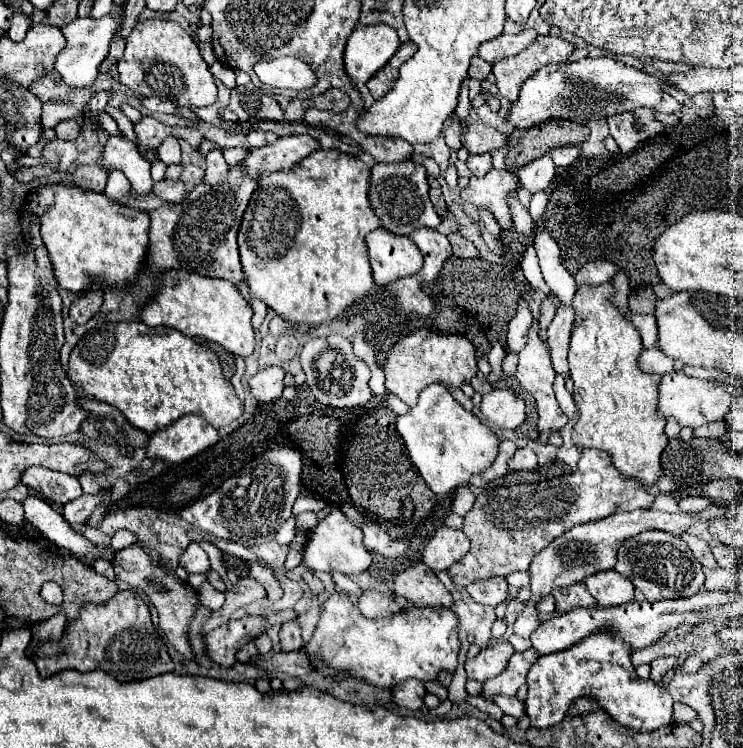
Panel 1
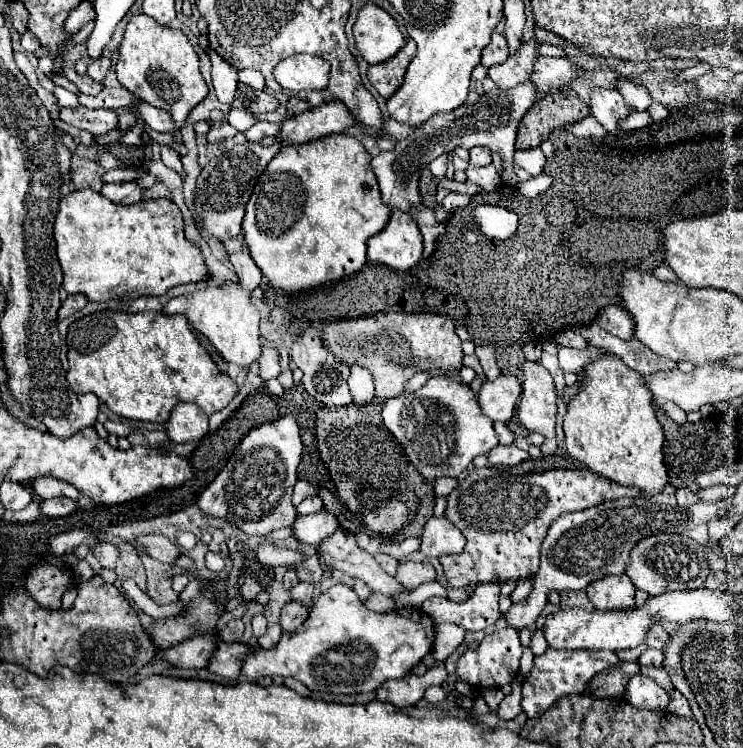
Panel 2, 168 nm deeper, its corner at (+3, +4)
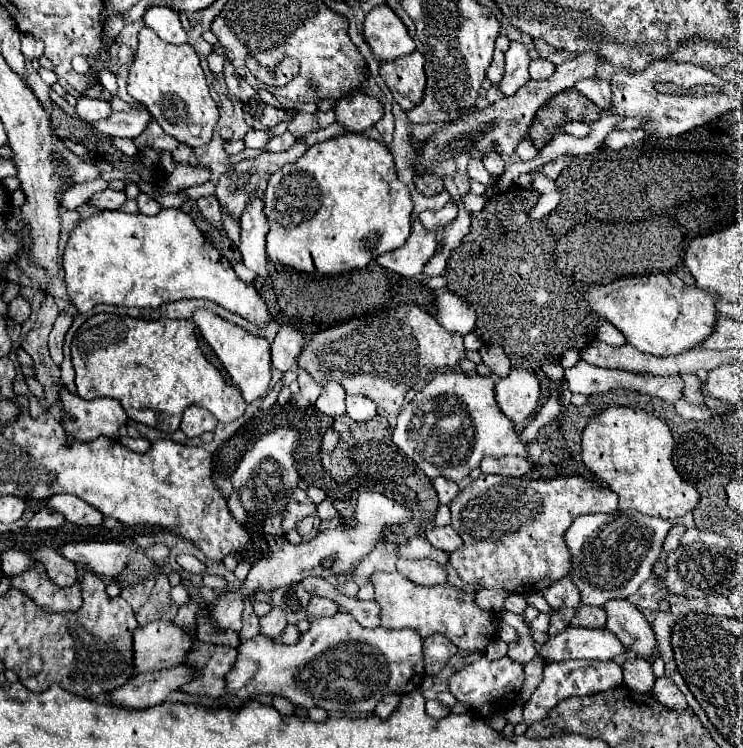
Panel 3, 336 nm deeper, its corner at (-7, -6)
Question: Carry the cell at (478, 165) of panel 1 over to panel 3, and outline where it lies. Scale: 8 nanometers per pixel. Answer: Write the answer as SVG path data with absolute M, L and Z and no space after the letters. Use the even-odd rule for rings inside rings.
M489 152L489 154L485 154L483 156L483 164L485 164L485 168L491 172L491 176L501 176L503 174L503 168L505 168L505 162L503 162L503 158L499 156L499 154L495 154L495 152Z

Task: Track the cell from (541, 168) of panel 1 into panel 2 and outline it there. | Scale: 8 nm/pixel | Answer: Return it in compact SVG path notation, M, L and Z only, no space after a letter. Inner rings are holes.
M541 148L519 150L519 152L515 152L515 164L519 164L531 176L539 176L543 172L543 166L545 166L545 154Z

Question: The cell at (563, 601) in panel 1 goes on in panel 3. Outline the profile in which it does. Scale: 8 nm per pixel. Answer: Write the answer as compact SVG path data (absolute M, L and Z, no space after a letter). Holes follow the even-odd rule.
M581 604L569 624L583 628L605 628L605 622L607 622L607 614L603 608Z

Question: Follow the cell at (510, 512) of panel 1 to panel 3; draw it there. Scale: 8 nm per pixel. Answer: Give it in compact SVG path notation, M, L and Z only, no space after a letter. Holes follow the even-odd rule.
M481 474L465 490L459 492L449 508L451 526L463 538L463 546L451 552L451 566L459 572L461 580L471 586L479 582L483 588L503 588L515 594L531 594L547 590L553 582L561 580L571 570L571 552L563 540L563 532L567 532L571 520L581 514L617 512L617 494L603 484L593 484L593 480L581 476L531 480Z

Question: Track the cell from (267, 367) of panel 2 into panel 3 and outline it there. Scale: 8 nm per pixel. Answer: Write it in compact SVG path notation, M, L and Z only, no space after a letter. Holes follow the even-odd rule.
M281 326L275 342L271 344L271 364L273 368L285 372L291 368L291 364L297 362L297 356L301 354L301 348L305 344L305 336L301 330L293 326Z

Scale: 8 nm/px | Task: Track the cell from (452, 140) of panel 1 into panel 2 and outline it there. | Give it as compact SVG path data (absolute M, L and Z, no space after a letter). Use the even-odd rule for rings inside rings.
M443 154L443 156L439 156L435 162L431 162L431 164L429 164L429 170L431 170L431 174L433 174L435 178L443 178L443 176L445 176L445 170L447 170L447 154Z

